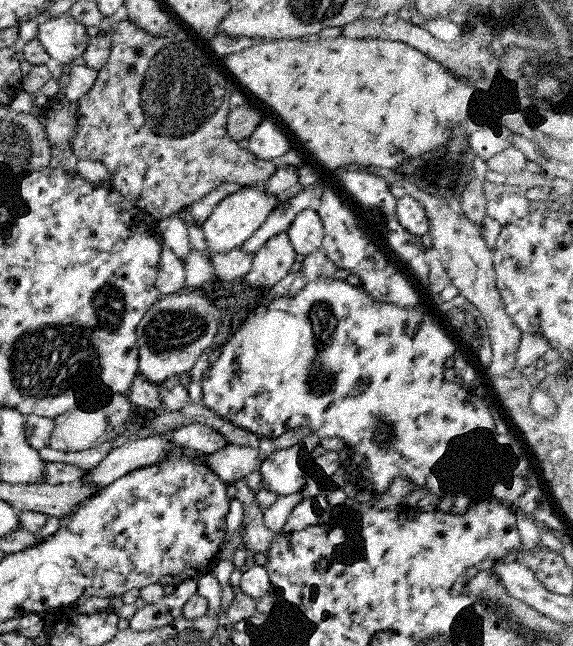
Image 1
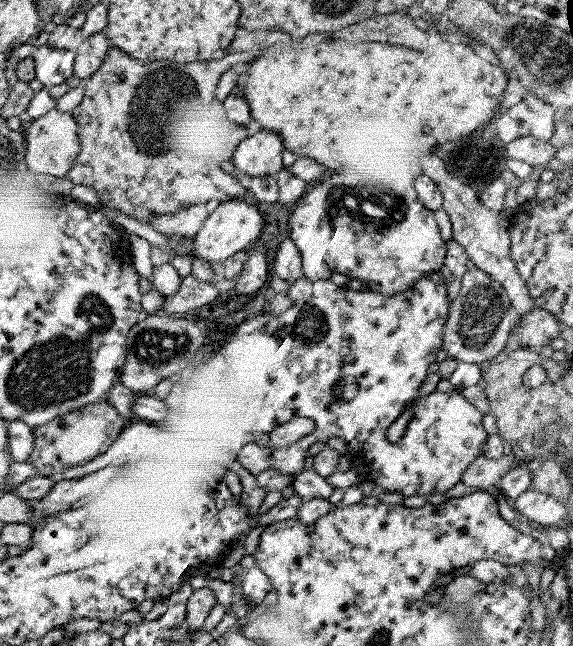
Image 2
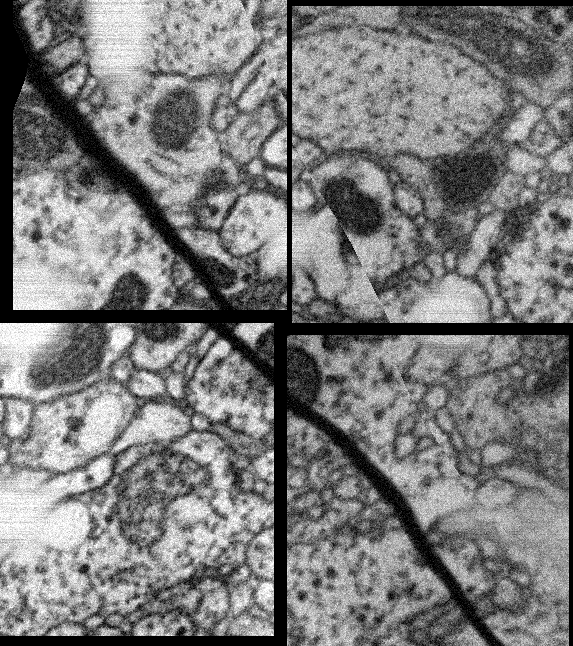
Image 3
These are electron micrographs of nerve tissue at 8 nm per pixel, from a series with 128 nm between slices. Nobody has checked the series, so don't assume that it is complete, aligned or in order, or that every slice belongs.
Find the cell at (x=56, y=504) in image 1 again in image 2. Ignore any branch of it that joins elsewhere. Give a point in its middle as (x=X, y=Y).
(x=11, y=509)

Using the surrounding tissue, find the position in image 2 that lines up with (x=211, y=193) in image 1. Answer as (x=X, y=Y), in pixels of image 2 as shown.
(x=191, y=215)

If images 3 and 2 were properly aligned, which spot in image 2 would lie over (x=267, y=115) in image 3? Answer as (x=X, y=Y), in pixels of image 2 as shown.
(x=253, y=113)

